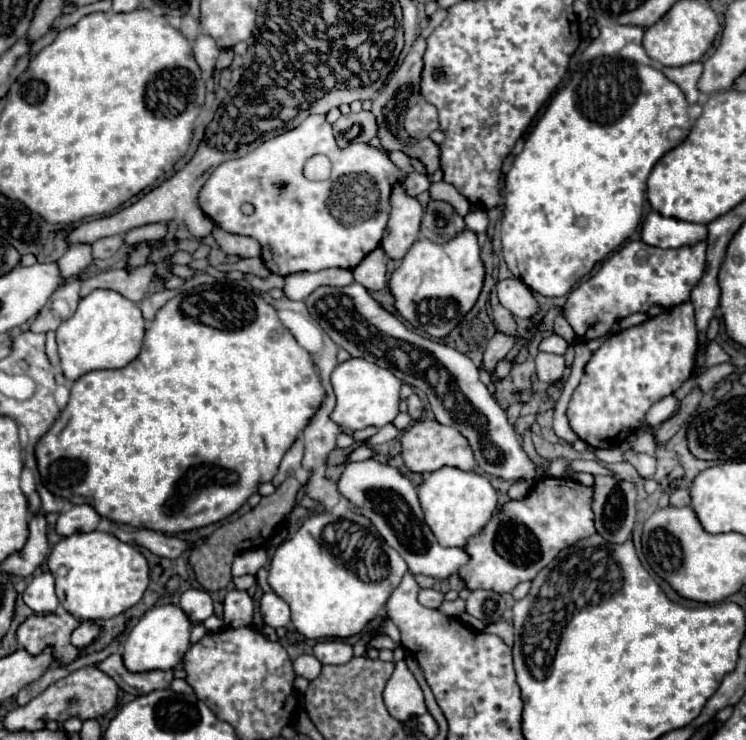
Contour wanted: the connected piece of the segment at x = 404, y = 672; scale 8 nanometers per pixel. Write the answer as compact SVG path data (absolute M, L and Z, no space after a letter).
M405 661L395 663L395 671L383 689L383 701L387 711L401 723L405 723L411 713L427 713L421 687Z

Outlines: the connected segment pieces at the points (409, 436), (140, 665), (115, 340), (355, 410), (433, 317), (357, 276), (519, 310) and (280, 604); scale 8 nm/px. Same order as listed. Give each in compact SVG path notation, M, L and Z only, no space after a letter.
M421 419L421 421L413 423L403 433L401 447L403 447L401 455L403 455L405 465L409 467L409 471L415 471L415 473L437 471L445 465L451 465L451 467L457 467L457 469L463 469L463 471L471 471L473 465L475 465L475 459L473 459L473 453L471 453L471 447L469 447L467 439L457 429L439 425L437 421Z
M165 603L155 605L149 611L143 613L143 617L137 621L137 625L131 629L131 633L125 639L125 651L123 661L129 671L153 671L153 669L173 669L189 649L189 633L191 633L191 621L187 621L187 615L177 605Z
M93 291L79 301L75 315L63 321L57 329L57 349L63 375L69 381L75 381L95 369L121 369L129 365L139 355L143 333L145 321L137 303L125 299L117 291Z
M349 359L345 363L339 363L331 373L331 385L337 399L331 419L345 431L357 431L369 425L383 427L391 423L399 413L397 403L399 403L401 381L391 371L375 363L369 363L363 359Z
M465 229L445 245L437 245L425 237L417 239L407 251L407 255L401 259L399 267L389 277L389 293L393 297L397 313L409 323L415 321L415 331L427 337L445 337L475 305L481 287L483 287L483 263L479 257L479 243L477 235L469 229Z
M381 247L373 249L355 269L353 279L369 291L379 291L387 285L387 267L385 267L385 253Z
M503 279L497 283L497 295L503 307L507 307L515 317L533 317L541 313L541 305L535 301L531 289L519 279Z
M273 591L263 593L259 609L261 609L265 625L269 625L269 627L287 627L291 623L289 605L279 595L275 595Z

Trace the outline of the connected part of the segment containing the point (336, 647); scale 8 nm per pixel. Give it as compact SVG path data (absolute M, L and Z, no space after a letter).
M341 639L335 641L319 641L313 647L313 655L323 665L345 665L353 657L353 647Z

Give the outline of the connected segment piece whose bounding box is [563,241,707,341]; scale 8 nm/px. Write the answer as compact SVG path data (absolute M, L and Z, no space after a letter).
M631 241L615 251L601 269L571 291L563 313L579 339L591 341L611 335L617 321L637 313L649 311L655 305L675 307L689 299L691 289L699 283L705 269L707 241L679 249L659 249L643 241Z

